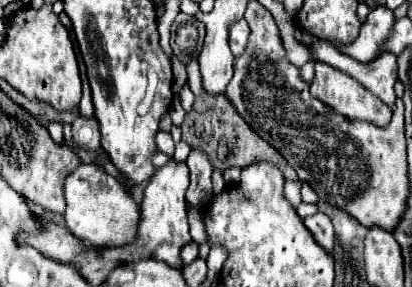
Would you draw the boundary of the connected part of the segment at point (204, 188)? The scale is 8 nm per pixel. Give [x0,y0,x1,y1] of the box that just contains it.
[187,150,213,208]

